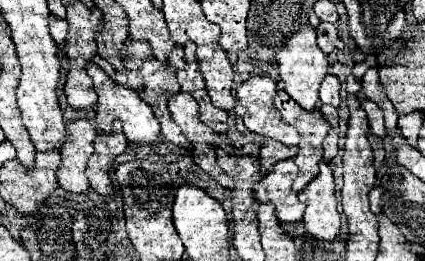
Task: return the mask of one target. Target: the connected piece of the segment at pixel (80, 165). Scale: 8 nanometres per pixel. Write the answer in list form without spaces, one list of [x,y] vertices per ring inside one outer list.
[[[74,120],[74,122],[68,122],[66,124],[68,128],[68,136],[66,136],[66,142],[62,144],[60,148],[60,154],[62,154],[62,164],[58,168],[58,184],[66,190],[66,192],[72,192],[72,194],[84,194],[90,190],[90,182],[84,174],[86,170],[86,164],[88,164],[88,158],[92,156],[94,152],[94,138],[96,138],[96,128],[88,122],[88,120]]]

